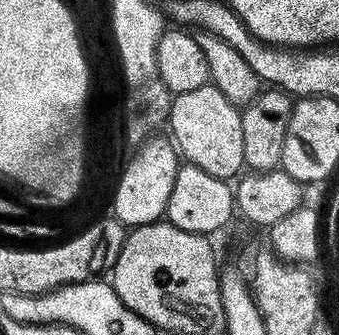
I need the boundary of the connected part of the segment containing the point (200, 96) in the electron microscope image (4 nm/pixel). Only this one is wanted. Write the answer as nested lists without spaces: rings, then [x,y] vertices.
[[[208,83],[204,87],[196,87],[196,91],[184,91],[177,94],[170,103],[169,125],[169,136],[183,162],[200,167],[200,171],[206,171],[208,175],[224,182],[237,178],[243,172],[244,127],[242,126],[242,114],[228,99],[224,99],[224,93],[214,84]]]

